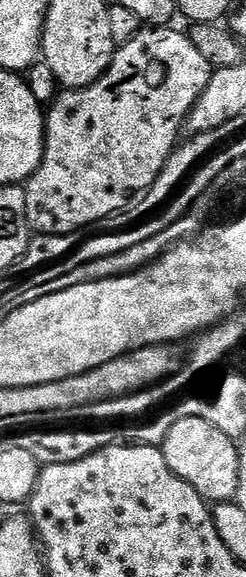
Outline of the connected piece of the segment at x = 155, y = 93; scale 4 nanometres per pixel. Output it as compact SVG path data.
M145 26L144 31L140 31L129 43L121 42L116 48L116 55L110 61L106 73L98 77L89 87L74 89L73 91L64 89L56 97L56 102L51 104L46 111L46 122L44 125L44 156L38 165L38 169L29 179L26 180L24 192L26 193L26 213L28 214L28 226L35 234L70 234L83 227L94 225L98 221L108 219L112 215L119 215L120 212L128 210L130 204L137 197L144 194L150 185L162 173L166 161L176 150L181 142L180 130L185 130L188 115L194 109L194 105L202 97L206 85L212 79L213 68L198 49L194 49L194 41L188 39L183 30L172 31L171 26L150 27Z

